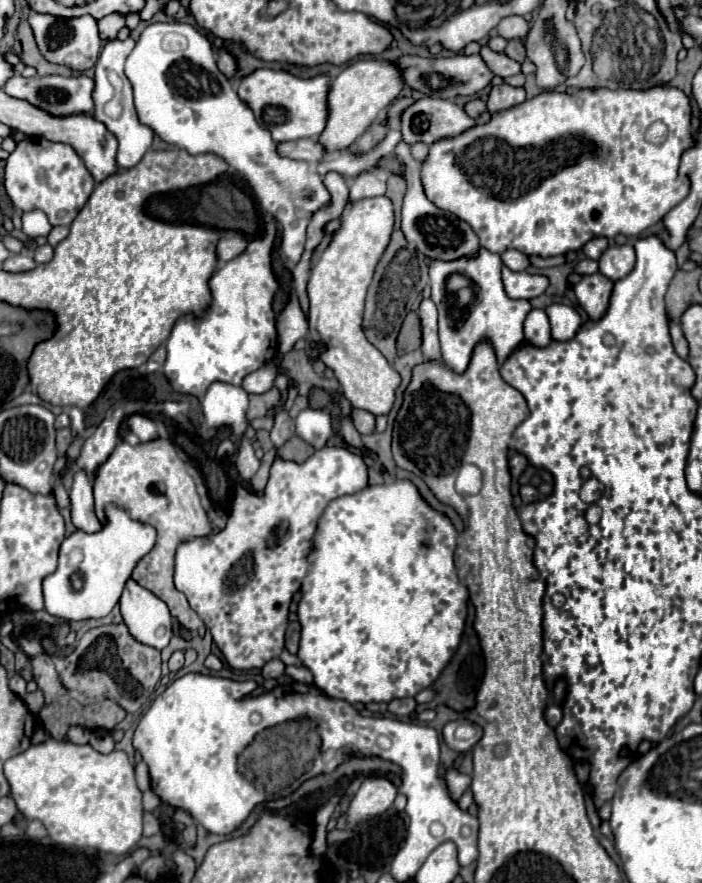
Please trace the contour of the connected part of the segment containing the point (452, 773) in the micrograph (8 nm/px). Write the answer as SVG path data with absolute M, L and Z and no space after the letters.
M449 770L447 774L445 774L445 778L447 778L447 786L449 786L449 792L451 792L451 796L453 796L453 800L459 800L459 796L471 786L471 776L469 774L461 774L459 770Z

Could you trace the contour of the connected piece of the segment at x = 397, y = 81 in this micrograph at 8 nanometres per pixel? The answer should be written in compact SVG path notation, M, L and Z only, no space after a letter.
M361 58L349 64L333 82L329 90L329 122L323 130L319 142L329 152L339 152L351 146L369 126L371 122L399 96L405 80L401 68L397 68L395 60L375 60Z

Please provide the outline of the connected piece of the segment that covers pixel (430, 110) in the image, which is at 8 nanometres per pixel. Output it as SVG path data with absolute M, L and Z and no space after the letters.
M421 98L401 116L403 140L409 146L415 142L433 144L443 138L453 138L473 126L475 120L463 108L441 98Z

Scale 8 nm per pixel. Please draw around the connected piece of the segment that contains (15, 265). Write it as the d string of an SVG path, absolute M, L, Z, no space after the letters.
M13 254L5 264L3 270L7 272L29 272L37 266L37 262L29 254Z

